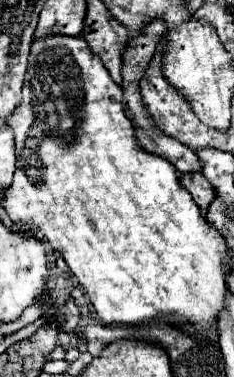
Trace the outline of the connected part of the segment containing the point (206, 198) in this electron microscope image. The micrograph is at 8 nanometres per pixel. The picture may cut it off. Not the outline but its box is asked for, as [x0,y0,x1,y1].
[181,173,217,209]

